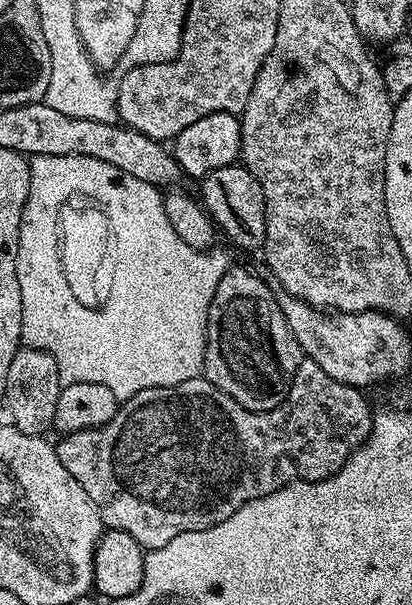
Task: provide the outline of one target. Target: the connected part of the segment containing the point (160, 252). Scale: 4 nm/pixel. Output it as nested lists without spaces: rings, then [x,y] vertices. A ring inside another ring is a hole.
[[[39,154],[30,158],[30,187],[28,188],[28,200],[24,204],[24,216],[20,220],[20,244],[18,245],[18,255],[16,256],[16,276],[20,280],[20,304],[22,305],[22,340],[26,346],[49,352],[56,360],[58,375],[63,386],[80,384],[81,382],[104,384],[104,388],[112,388],[112,392],[117,398],[125,400],[136,396],[136,392],[144,392],[144,388],[164,388],[165,386],[184,384],[184,380],[192,380],[202,374],[204,352],[206,351],[206,325],[208,324],[208,312],[212,304],[212,296],[216,292],[216,284],[220,284],[224,272],[230,269],[232,259],[224,251],[218,250],[219,248],[197,250],[184,240],[180,240],[180,236],[176,236],[176,232],[164,212],[163,197],[163,191],[159,187],[148,184],[144,180],[140,180],[110,163],[92,156],[84,154],[68,154],[64,156]],[[79,192],[99,198],[102,208],[110,210],[114,223],[118,225],[120,250],[128,254],[128,280],[118,280],[118,284],[114,284],[110,302],[108,302],[104,312],[90,312],[90,310],[86,310],[86,306],[78,306],[78,302],[74,302],[73,294],[70,294],[70,290],[66,287],[66,276],[60,268],[62,263],[62,252],[60,249],[62,235],[59,233],[59,227],[56,224],[56,211],[60,209],[60,204],[64,204],[70,196]]]

